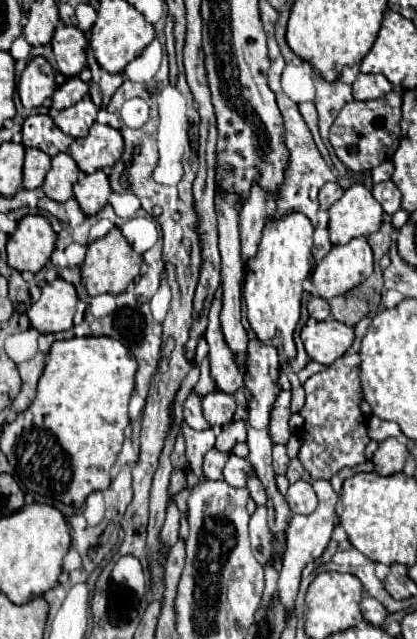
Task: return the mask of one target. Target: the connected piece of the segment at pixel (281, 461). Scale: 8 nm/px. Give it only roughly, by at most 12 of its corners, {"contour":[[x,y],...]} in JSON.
{"contour":[[285,445],[273,447],[273,471],[285,475],[289,457]]}

